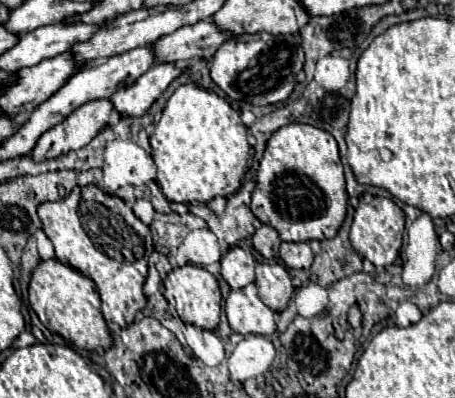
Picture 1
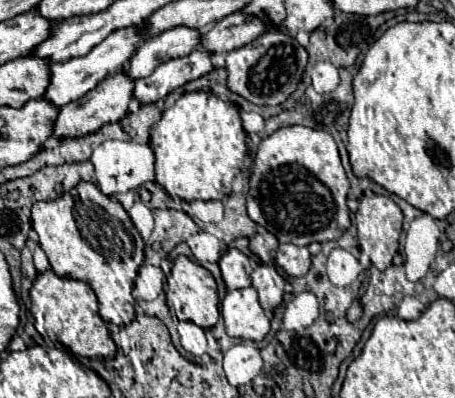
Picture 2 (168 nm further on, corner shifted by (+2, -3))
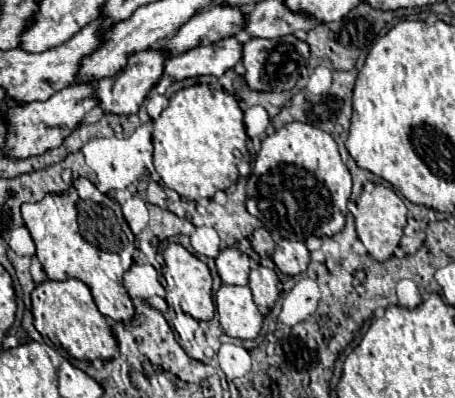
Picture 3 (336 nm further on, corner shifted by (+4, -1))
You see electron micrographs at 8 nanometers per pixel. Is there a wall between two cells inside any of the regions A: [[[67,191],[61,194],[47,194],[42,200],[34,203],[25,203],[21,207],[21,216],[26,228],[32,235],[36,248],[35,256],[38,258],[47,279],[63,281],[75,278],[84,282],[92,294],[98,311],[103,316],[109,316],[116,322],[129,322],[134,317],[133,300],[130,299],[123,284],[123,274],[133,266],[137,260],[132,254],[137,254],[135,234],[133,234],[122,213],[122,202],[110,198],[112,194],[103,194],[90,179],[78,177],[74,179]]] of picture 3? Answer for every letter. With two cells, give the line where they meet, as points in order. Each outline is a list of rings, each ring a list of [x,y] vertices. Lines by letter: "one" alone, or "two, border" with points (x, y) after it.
A: one

